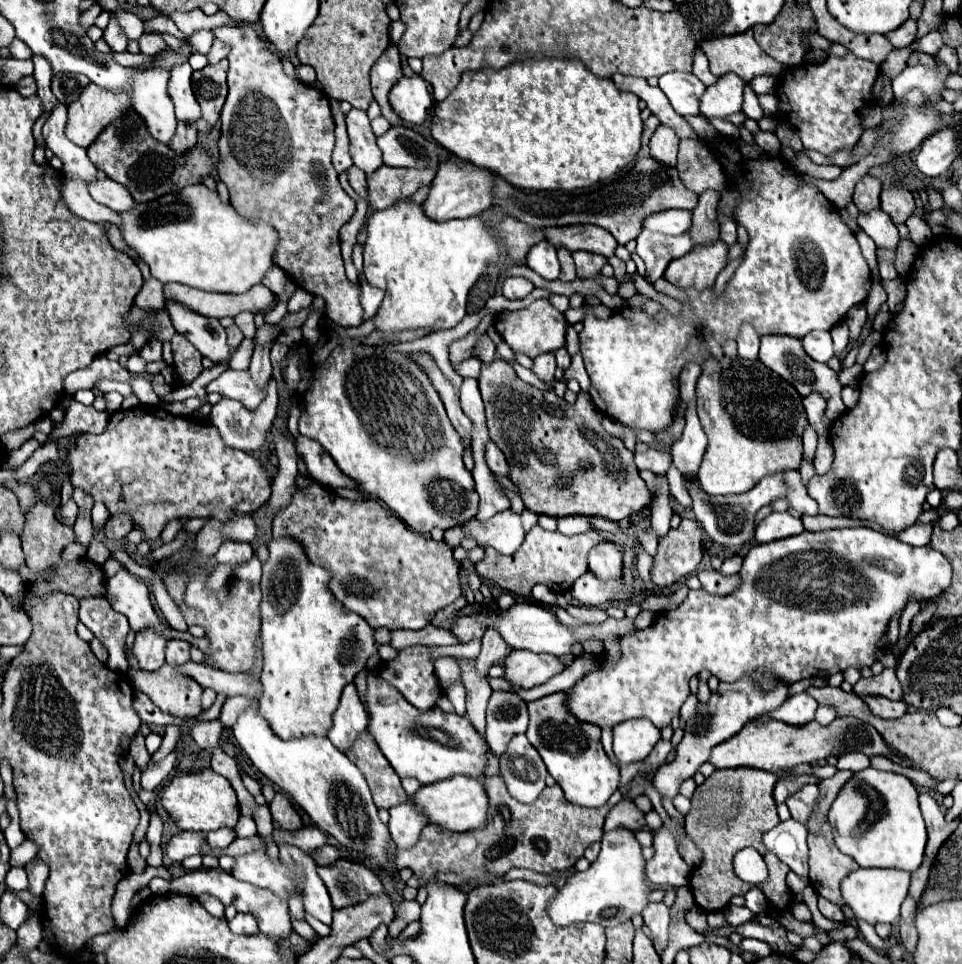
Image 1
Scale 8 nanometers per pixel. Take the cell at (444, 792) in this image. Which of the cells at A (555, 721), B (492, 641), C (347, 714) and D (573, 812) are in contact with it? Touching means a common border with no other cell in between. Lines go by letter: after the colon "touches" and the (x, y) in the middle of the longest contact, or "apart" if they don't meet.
A: apart
B: apart
C: apart
D: touches (487, 809)

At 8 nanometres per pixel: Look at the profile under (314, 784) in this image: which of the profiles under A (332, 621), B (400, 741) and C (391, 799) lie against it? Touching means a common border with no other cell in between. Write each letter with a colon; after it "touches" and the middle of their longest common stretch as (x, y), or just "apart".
A: touches (277, 733)
B: apart
C: touches (365, 779)

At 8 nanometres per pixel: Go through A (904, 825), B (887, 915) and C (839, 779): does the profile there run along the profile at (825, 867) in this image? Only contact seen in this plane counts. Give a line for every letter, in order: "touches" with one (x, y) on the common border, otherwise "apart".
A: touches (839, 848)
B: touches (841, 883)
C: touches (819, 827)

